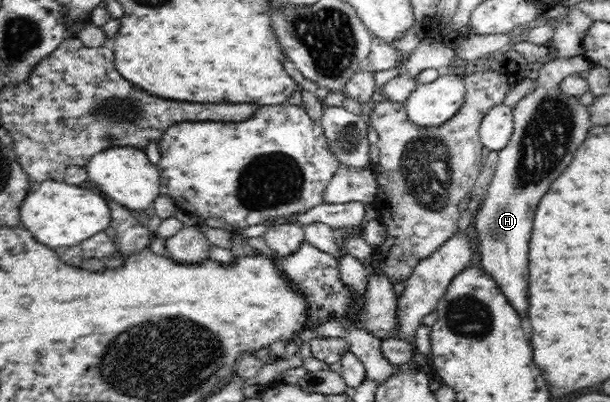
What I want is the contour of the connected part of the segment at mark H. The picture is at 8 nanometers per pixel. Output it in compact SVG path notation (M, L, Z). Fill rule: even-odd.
M584 56L573 58L558 57L543 65L535 79L535 89L524 96L513 110L513 131L509 143L498 151L499 161L492 176L488 190L481 201L481 211L475 213L475 229L477 234L477 251L481 255L480 266L499 284L501 291L507 296L511 307L519 311L519 315L527 317L527 255L529 255L529 235L533 227L533 215L537 203L549 189L549 185L565 171L571 163L575 149L583 143L589 129L593 127L588 107L581 103L579 97L563 94L559 84L571 74L590 70L594 65Z

